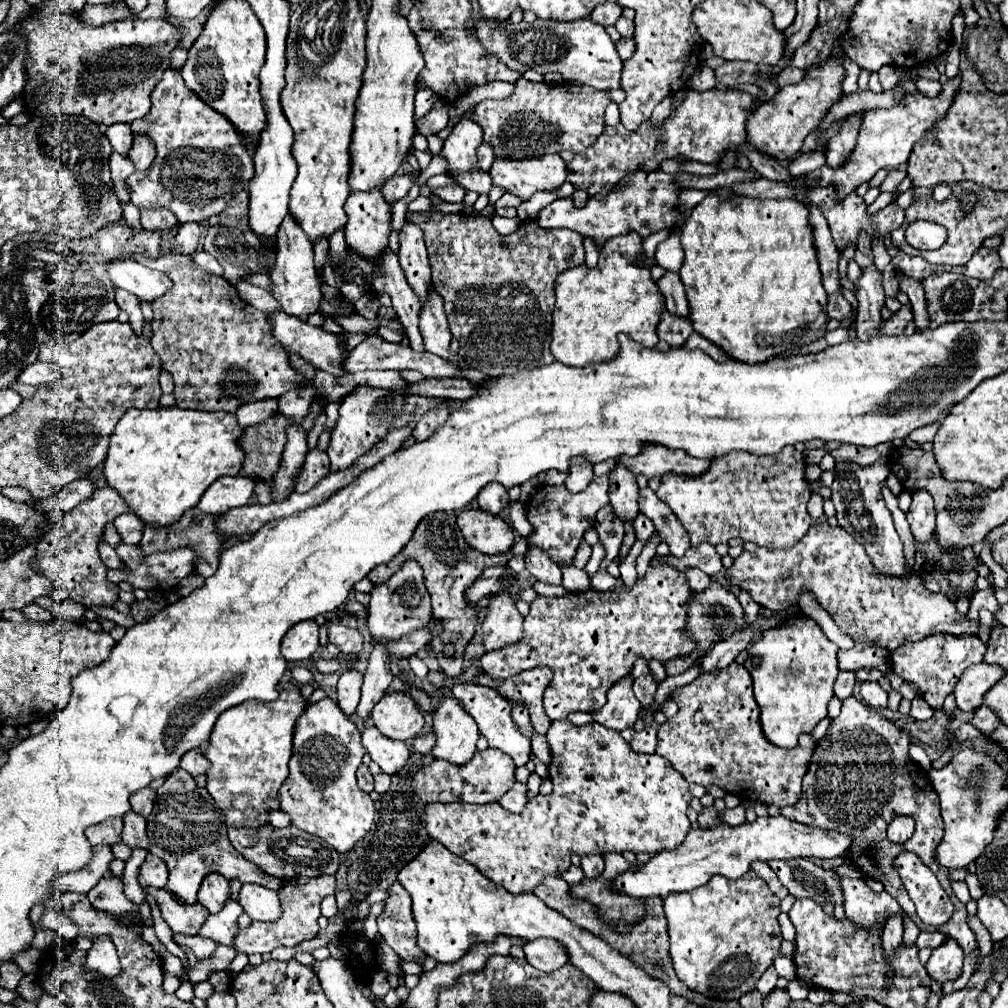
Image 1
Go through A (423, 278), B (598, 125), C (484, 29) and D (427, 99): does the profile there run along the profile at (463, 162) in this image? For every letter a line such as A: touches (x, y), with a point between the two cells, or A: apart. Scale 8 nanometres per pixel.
A: apart
B: touches (479, 126)
C: apart
D: apart

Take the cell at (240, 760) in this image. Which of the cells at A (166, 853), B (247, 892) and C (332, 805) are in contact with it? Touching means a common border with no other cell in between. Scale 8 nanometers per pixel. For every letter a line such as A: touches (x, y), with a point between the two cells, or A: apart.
A: touches (217, 806)
B: apart
C: touches (290, 756)

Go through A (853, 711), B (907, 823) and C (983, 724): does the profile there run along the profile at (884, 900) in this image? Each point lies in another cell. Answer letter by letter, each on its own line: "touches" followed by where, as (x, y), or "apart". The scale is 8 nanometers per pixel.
A: touches (895, 898)
B: apart
C: apart

